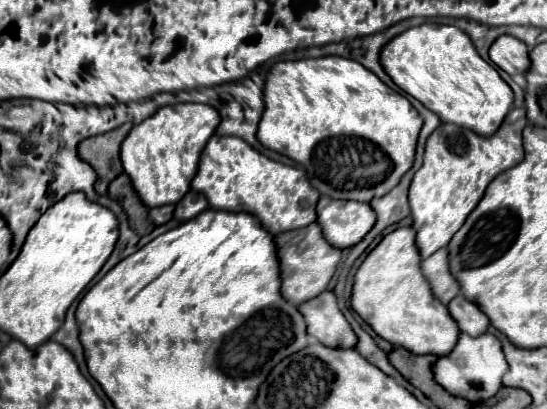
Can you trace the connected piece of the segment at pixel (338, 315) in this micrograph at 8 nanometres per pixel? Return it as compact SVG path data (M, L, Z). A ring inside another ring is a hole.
M323 291L317 297L299 303L297 311L303 315L307 333L315 337L319 343L327 347L343 347L353 349L357 343L355 333L345 321L343 313L337 307L335 295L331 291Z

